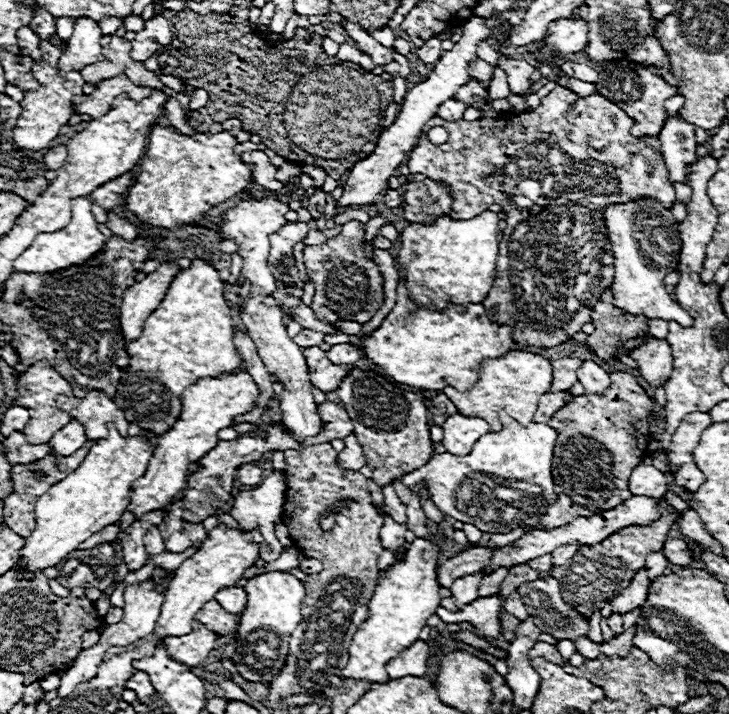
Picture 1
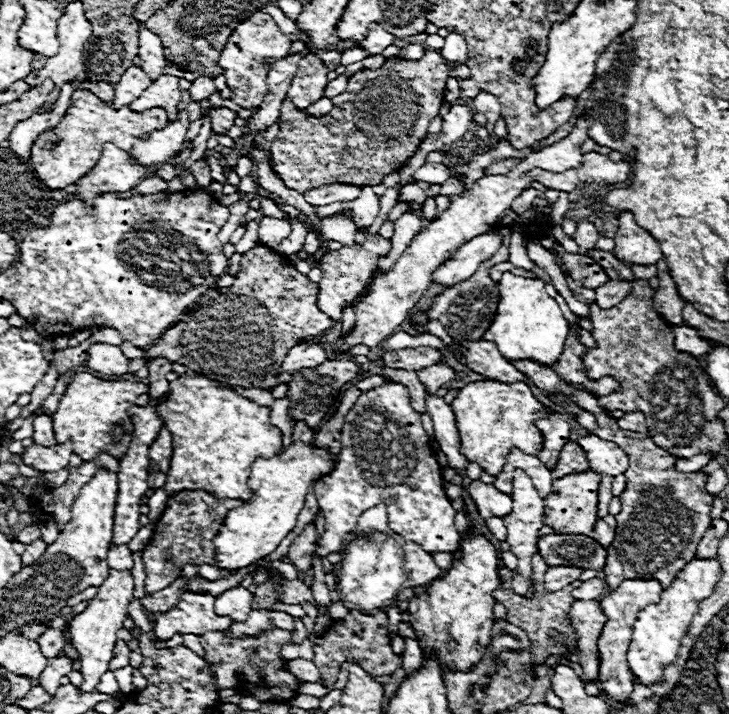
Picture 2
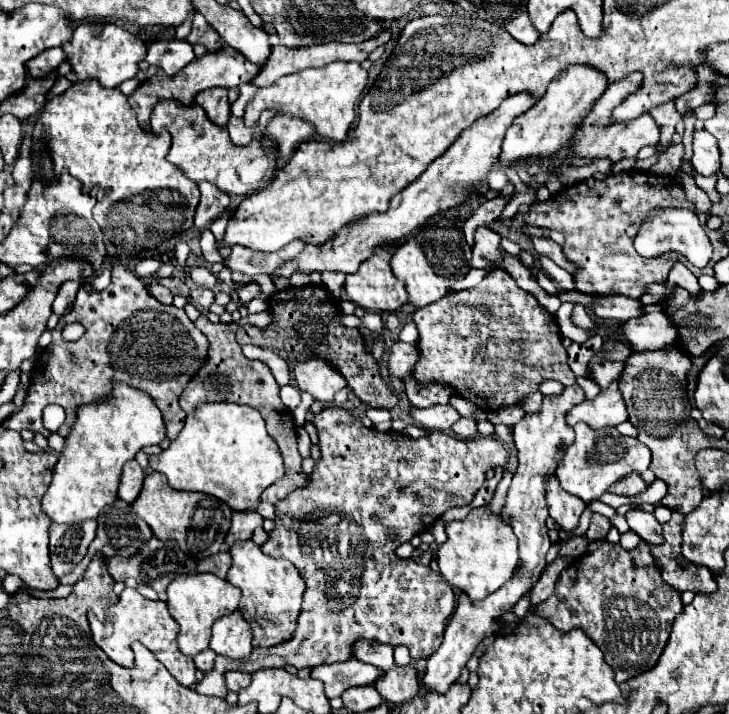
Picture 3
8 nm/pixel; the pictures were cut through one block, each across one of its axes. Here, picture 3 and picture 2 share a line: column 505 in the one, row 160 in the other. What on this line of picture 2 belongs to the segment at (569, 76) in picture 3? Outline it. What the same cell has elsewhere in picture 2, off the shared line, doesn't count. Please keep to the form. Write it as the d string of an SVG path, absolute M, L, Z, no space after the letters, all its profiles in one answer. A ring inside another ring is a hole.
M180 110L174 122L168 122L162 130L150 132L148 134L150 138L136 140L130 154L144 166L164 164L184 150L188 126L190 126L188 110Z

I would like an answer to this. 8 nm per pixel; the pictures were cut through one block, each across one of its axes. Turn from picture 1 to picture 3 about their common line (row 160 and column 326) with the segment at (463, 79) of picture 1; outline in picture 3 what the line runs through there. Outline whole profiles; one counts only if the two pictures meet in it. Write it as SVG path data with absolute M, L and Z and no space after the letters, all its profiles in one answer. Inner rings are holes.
M308 356L296 360L292 374L296 386L302 392L312 394L316 400L324 402L326 406L332 404L334 394L346 386L340 372L336 372L336 368L328 368L328 364L320 360L320 356Z

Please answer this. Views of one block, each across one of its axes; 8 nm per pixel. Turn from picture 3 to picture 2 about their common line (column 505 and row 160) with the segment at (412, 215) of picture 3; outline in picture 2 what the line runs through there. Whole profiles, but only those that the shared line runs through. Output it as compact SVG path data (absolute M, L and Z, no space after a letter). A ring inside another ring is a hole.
M104 144L102 158L100 162L84 176L78 180L78 196L92 206L94 196L110 190L126 192L134 186L140 184L148 176L148 170L132 160L132 156L126 150L120 150L112 144Z

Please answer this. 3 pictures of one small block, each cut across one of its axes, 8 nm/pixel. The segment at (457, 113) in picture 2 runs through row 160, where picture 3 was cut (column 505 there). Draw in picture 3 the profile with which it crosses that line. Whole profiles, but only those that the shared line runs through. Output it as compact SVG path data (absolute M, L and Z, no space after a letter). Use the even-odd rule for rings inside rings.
M498 408L496 412L488 412L488 420L492 424L506 424L506 426L514 426L520 418L524 418L524 410L522 408Z

